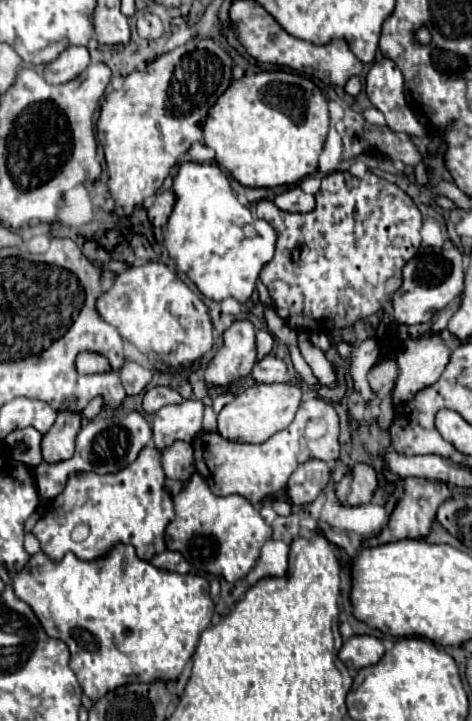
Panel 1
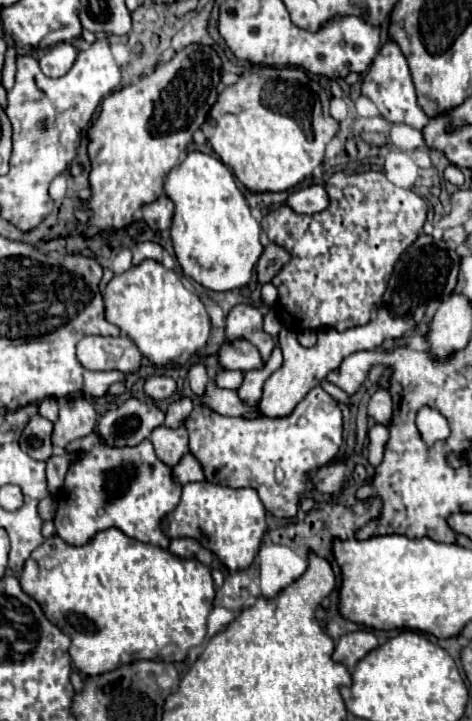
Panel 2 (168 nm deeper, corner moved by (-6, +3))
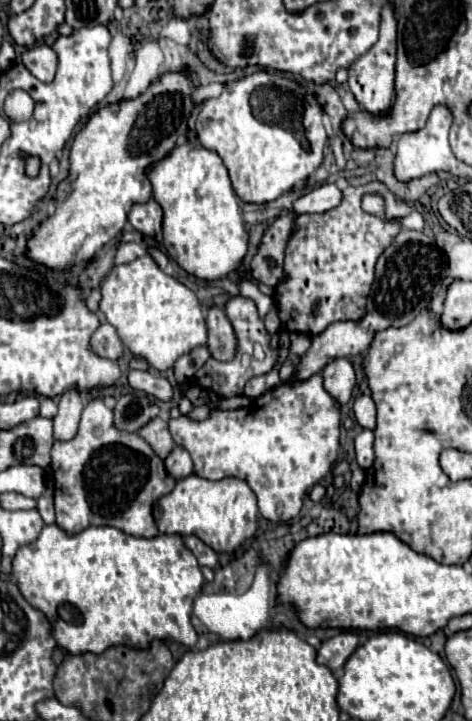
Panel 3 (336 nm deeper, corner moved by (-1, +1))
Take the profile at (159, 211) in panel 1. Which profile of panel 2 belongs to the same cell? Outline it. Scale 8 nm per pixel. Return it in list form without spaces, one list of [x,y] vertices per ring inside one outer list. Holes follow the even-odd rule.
[[[162,195],[154,203],[144,205],[142,211],[144,211],[144,221],[154,231],[162,231],[162,229],[170,227],[170,221],[172,221],[172,215],[174,215],[174,203],[166,195]]]

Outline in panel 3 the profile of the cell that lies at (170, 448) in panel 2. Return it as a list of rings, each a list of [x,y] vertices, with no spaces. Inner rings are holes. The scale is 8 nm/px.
[[[155,417],[147,425],[143,425],[143,429],[139,429],[139,435],[151,445],[151,449],[161,459],[165,459],[169,455],[169,451],[175,447],[175,441],[173,441],[173,437],[169,433],[167,421],[163,421],[161,417]]]

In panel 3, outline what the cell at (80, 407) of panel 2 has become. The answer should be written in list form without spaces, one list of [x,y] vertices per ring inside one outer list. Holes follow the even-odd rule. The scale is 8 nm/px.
[[[71,389],[59,397],[59,411],[53,417],[55,439],[67,441],[75,437],[84,406],[80,393],[76,389]]]

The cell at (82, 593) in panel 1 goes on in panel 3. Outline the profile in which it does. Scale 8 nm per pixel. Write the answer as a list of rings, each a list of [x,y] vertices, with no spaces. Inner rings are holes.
[[[57,523],[53,525],[45,525],[41,529],[41,535],[31,543],[31,545],[23,545],[17,549],[15,557],[13,557],[13,571],[11,575],[15,577],[19,591],[23,593],[23,597],[39,611],[45,613],[45,617],[51,621],[51,635],[55,637],[57,645],[69,653],[103,653],[107,647],[111,645],[131,645],[131,647],[147,647],[153,639],[163,639],[163,641],[179,641],[187,647],[195,647],[197,643],[197,633],[189,621],[191,617],[191,607],[195,597],[199,595],[205,579],[201,573],[199,563],[195,561],[195,555],[183,545],[183,537],[181,535],[157,535],[151,539],[145,537],[133,537],[123,533],[121,529],[115,527],[87,527],[85,531],[77,533],[77,535],[67,535]]]

